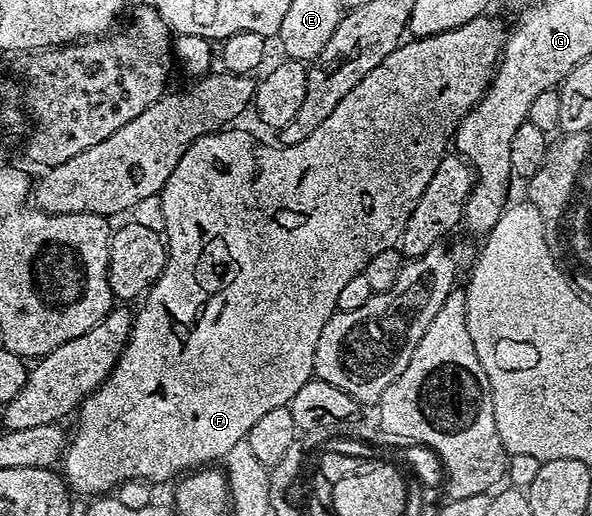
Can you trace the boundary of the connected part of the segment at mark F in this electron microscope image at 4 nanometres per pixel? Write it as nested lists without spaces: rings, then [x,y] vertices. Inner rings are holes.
[[[492,17],[475,18],[470,20],[470,24],[462,24],[462,28],[454,28],[438,36],[405,41],[394,52],[390,52],[390,56],[386,56],[386,60],[382,60],[382,64],[378,64],[370,76],[358,80],[352,91],[339,102],[338,108],[326,116],[326,121],[316,131],[310,132],[306,140],[298,140],[298,144],[267,146],[244,130],[225,128],[215,134],[204,134],[188,146],[182,160],[178,160],[178,168],[170,172],[170,180],[166,180],[159,193],[162,217],[166,220],[162,234],[168,248],[168,259],[162,276],[158,276],[158,280],[139,303],[140,311],[135,311],[128,342],[112,374],[80,405],[80,427],[73,434],[71,431],[70,441],[65,445],[62,478],[69,491],[80,496],[104,496],[124,482],[147,480],[152,484],[171,483],[185,472],[211,467],[224,459],[234,444],[247,439],[250,428],[254,428],[254,423],[265,412],[287,406],[294,392],[298,392],[302,384],[312,381],[318,336],[322,336],[322,328],[326,328],[336,313],[338,295],[343,286],[354,280],[354,276],[363,274],[366,264],[378,252],[384,252],[399,243],[406,228],[406,220],[410,220],[410,212],[414,212],[414,204],[418,204],[422,192],[426,192],[426,184],[430,184],[430,176],[434,176],[438,164],[449,153],[450,143],[461,120],[476,107],[480,97],[492,85],[492,75],[496,72],[500,55],[504,53],[506,37],[506,26]]]

